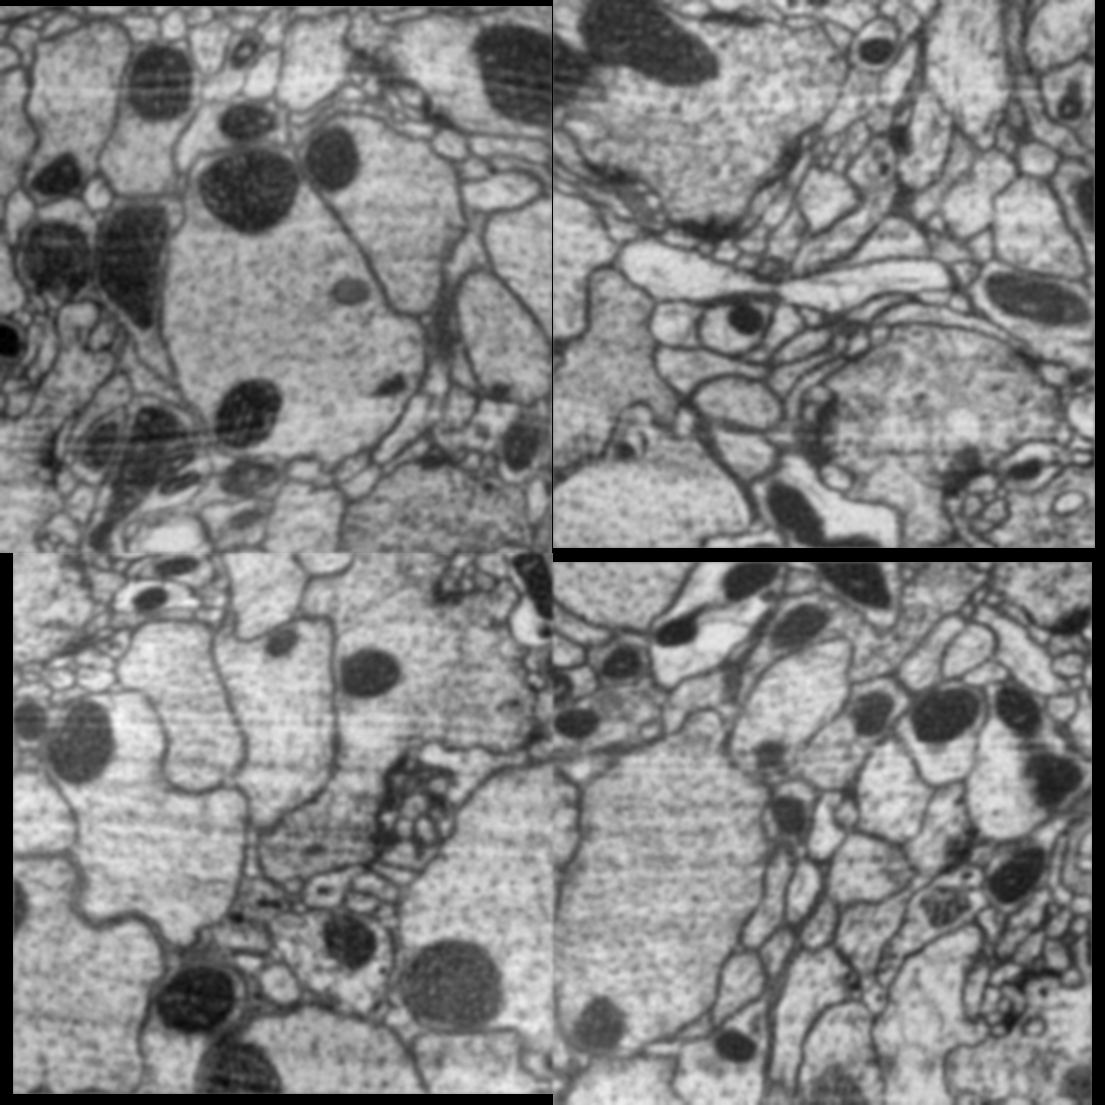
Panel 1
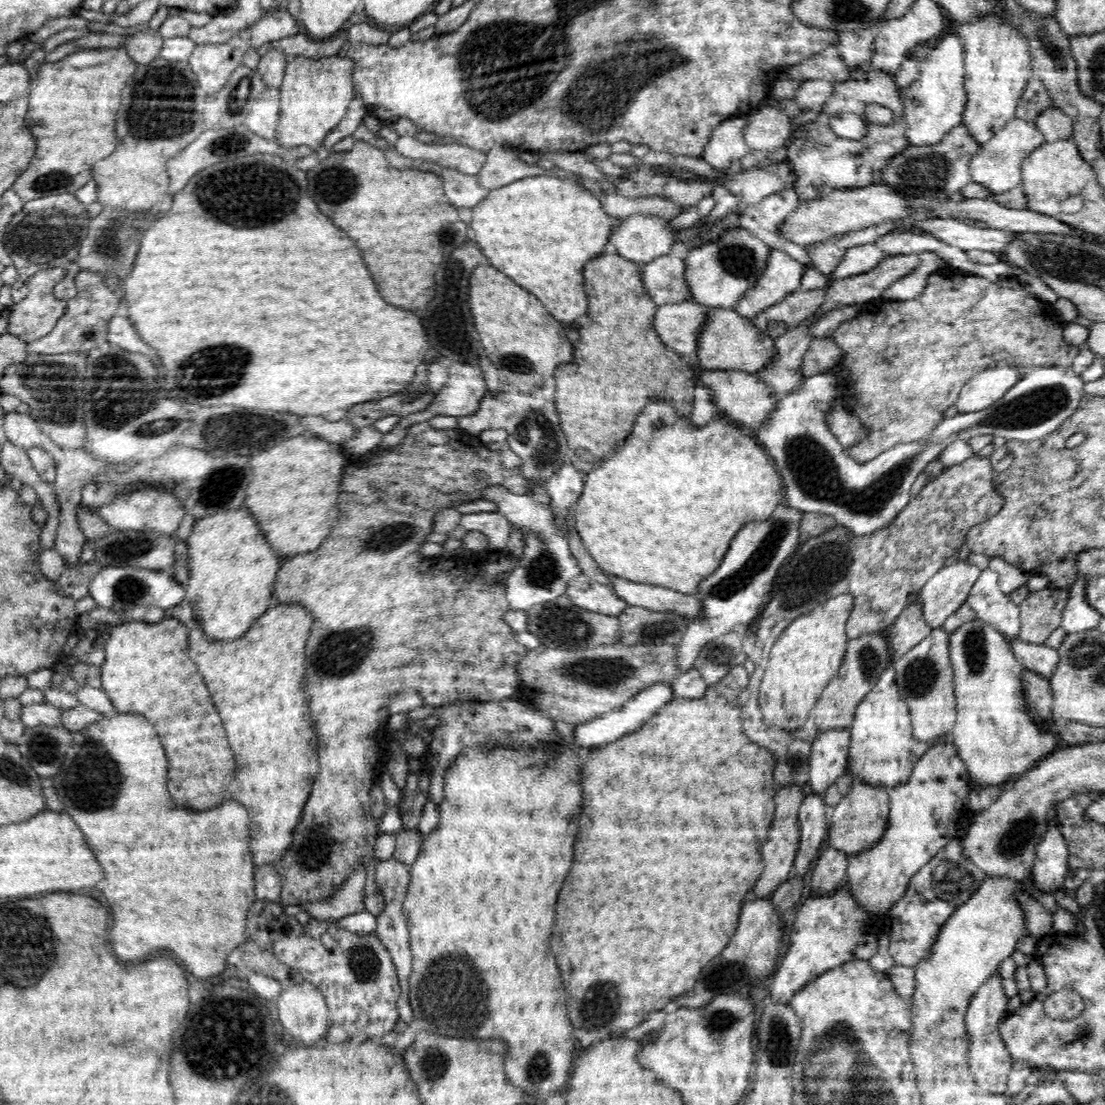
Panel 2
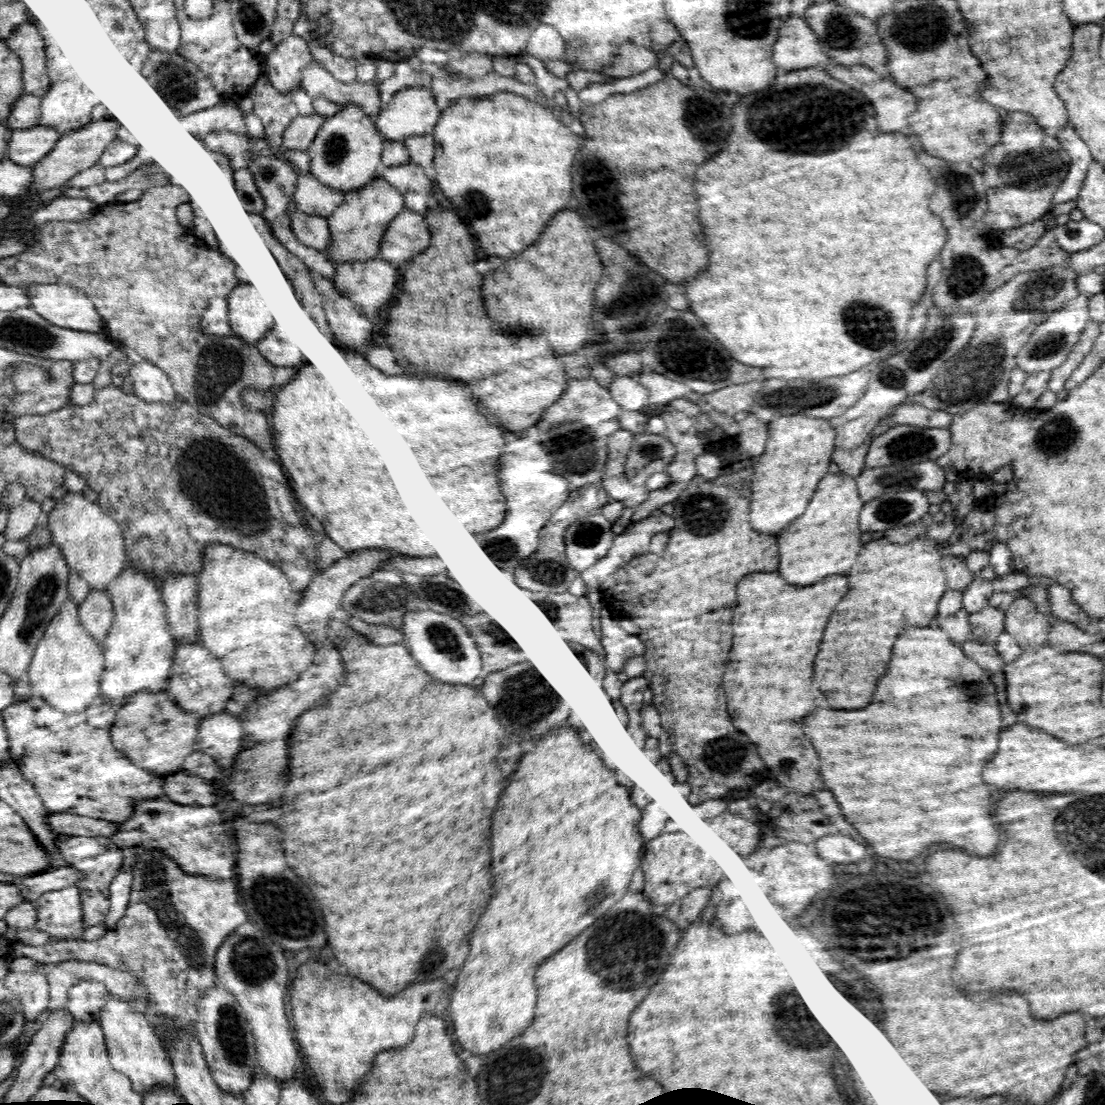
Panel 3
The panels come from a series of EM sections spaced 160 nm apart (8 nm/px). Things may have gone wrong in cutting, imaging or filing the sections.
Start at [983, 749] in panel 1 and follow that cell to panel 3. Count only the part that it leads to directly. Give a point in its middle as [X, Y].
[41, 587]

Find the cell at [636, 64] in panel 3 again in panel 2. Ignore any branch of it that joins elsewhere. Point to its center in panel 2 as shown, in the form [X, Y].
[467, 161]

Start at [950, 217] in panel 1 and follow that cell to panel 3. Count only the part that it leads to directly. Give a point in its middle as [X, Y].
[27, 42]

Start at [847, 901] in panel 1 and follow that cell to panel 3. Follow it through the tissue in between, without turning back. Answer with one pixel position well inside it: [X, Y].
[155, 736]

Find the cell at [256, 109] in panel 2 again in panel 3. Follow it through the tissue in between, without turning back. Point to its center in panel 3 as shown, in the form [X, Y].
[798, 48]

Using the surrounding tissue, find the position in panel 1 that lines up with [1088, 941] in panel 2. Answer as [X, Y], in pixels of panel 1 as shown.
[1064, 969]

